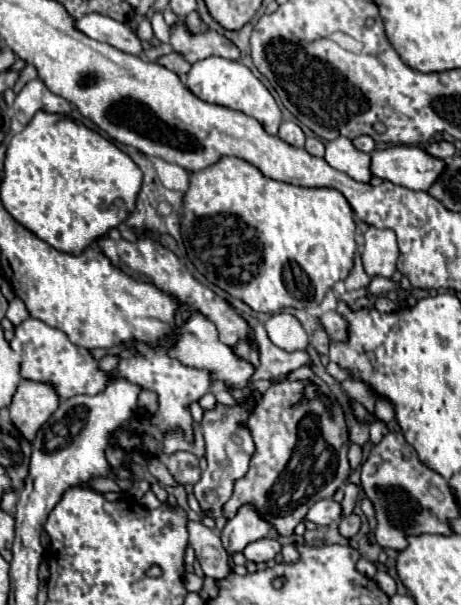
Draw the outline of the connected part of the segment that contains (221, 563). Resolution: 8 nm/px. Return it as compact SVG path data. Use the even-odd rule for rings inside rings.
M189 522L187 524L189 530L189 544L193 546L197 560L203 568L205 576L211 578L219 578L219 576L227 576L229 568L229 554L225 552L219 534L211 528L207 528L201 522Z

